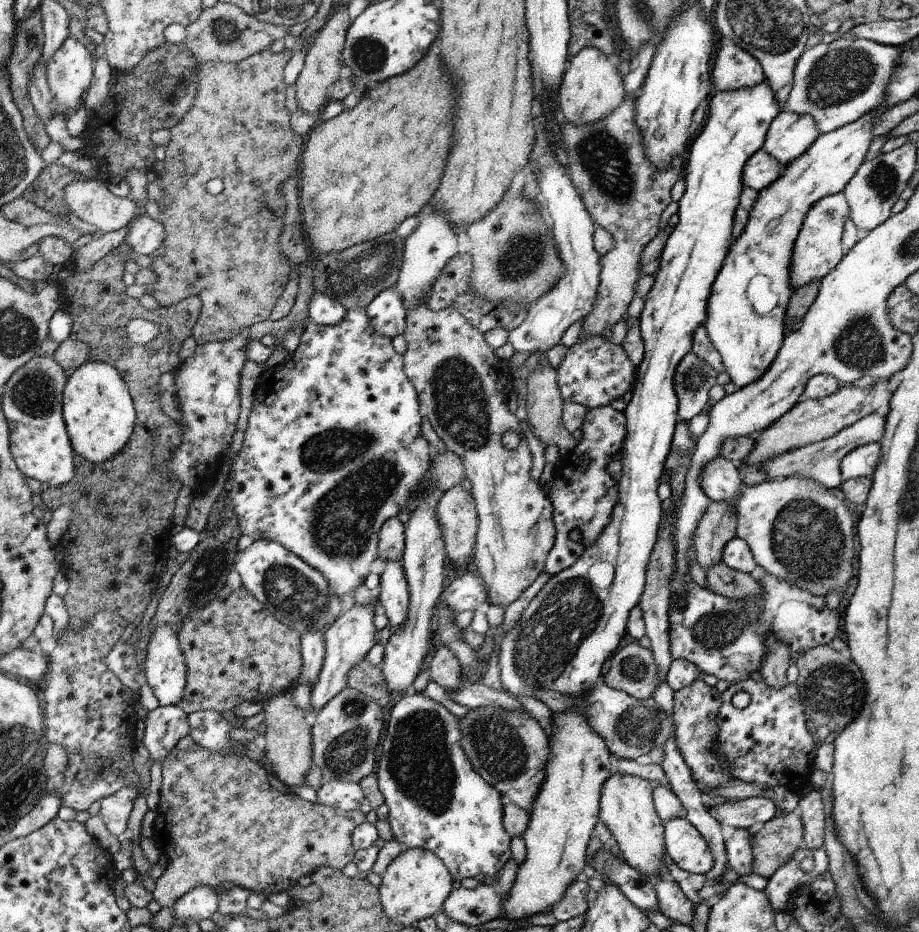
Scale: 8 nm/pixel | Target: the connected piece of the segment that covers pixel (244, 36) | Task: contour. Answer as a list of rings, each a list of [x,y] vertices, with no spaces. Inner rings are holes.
[[[218,1],[214,7],[204,9],[198,20],[186,27],[185,33],[182,43],[184,42],[185,47],[198,62],[216,60],[224,63],[237,63],[254,53],[270,48],[272,42],[282,40],[288,31],[283,26],[251,17],[236,5]]]

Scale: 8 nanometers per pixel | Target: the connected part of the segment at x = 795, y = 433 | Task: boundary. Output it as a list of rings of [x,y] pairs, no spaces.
[[[874,380],[874,386],[870,388],[858,388],[853,385],[840,384],[840,386],[828,396],[821,399],[800,399],[786,414],[783,414],[773,425],[765,428],[761,431],[760,437],[755,440],[754,448],[750,451],[750,454],[746,458],[736,464],[736,468],[739,470],[742,482],[744,485],[757,485],[763,481],[770,480],[769,476],[762,470],[763,463],[769,461],[775,456],[790,452],[794,449],[799,449],[808,446],[818,441],[823,441],[828,437],[834,436],[838,431],[843,428],[849,427],[851,424],[858,422],[861,418],[875,413],[878,408],[889,404],[889,400],[892,398],[893,392],[888,390],[888,381]]]

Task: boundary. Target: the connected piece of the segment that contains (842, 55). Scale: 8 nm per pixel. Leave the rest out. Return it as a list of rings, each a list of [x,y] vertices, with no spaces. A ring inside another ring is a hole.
[[[827,38],[814,48],[805,50],[797,60],[785,110],[799,115],[812,115],[821,134],[842,128],[883,106],[900,56],[897,46],[870,39],[848,41]]]

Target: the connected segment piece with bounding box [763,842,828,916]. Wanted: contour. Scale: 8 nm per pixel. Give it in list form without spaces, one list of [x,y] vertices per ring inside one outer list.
[[[804,842],[793,855],[774,874],[767,878],[763,890],[775,916],[783,912],[787,900],[798,892],[798,889],[828,868],[828,855],[825,847],[808,848]]]

